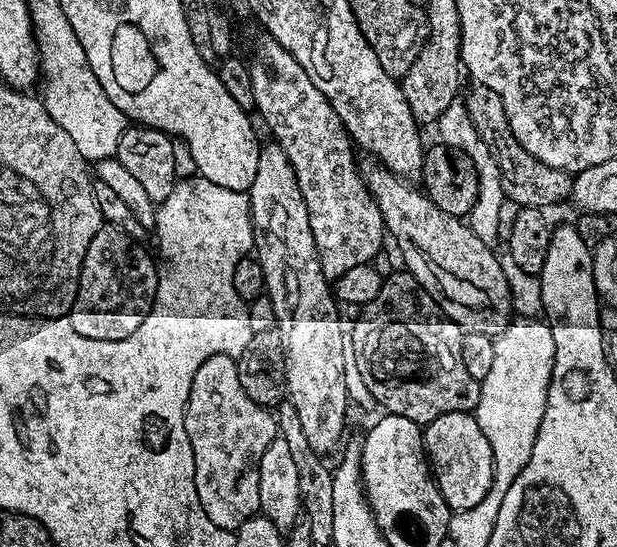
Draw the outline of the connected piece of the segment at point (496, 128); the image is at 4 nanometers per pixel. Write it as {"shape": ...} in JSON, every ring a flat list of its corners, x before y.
{"shape":[[476,85,466,98,466,106,470,113,470,121,474,121,474,129,478,129,480,139,496,154,502,177,502,189,505,200,509,204,517,203,520,209,548,209,551,203,567,200,572,193,573,176,562,169,554,169,538,157,531,155,517,139,512,136,508,119,504,115,502,97,490,89]]}

